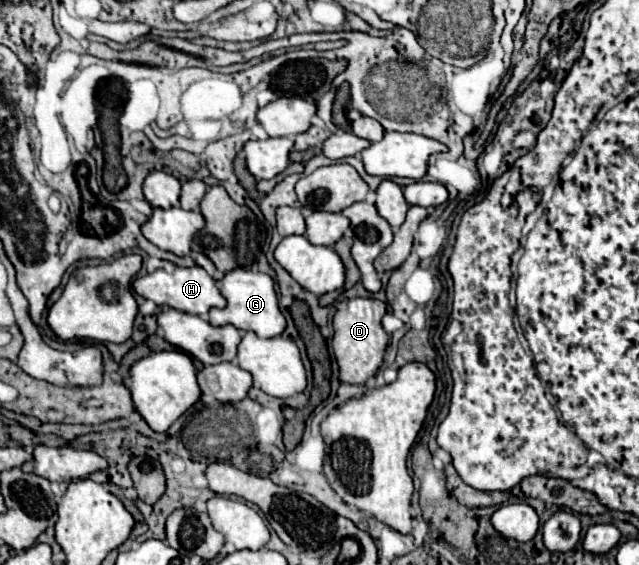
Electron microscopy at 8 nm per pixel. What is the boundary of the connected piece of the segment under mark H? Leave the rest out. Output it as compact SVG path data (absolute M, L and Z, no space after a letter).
M176 266L176 270L172 274L168 274L166 270L156 270L152 274L138 276L132 286L140 296L156 302L158 306L170 306L170 308L176 308L176 310L188 312L188 314L206 316L210 308L224 308L226 306L226 300L220 294L220 290L216 288L214 278L210 278L208 272L200 266L192 266L192 268Z

